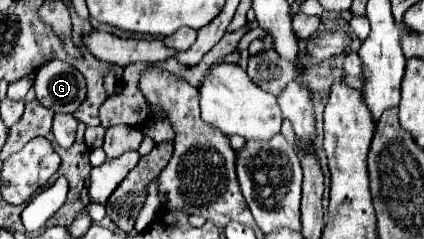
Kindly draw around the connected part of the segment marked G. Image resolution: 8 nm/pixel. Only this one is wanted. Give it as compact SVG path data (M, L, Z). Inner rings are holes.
M52 60L40 66L34 90L36 100L52 112L74 112L86 98L86 80L70 64Z

